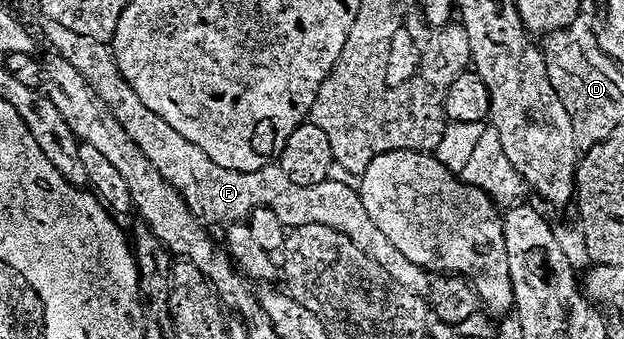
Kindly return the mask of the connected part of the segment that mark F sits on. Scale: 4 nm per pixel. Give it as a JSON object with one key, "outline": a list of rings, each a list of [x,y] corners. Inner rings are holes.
{"outline":[[[43,17],[43,33],[52,46],[54,52],[60,53],[85,79],[89,79],[89,87],[105,99],[109,111],[117,115],[117,123],[129,131],[129,139],[145,151],[145,159],[165,175],[165,179],[185,199],[185,203],[191,208],[191,212],[204,222],[223,221],[222,223],[242,222],[247,219],[255,208],[269,208],[277,213],[281,223],[286,227],[308,225],[317,223],[321,227],[333,227],[333,231],[341,231],[369,259],[381,263],[382,269],[389,271],[401,287],[409,287],[409,291],[427,295],[430,291],[432,278],[428,270],[421,268],[413,259],[407,258],[386,235],[381,232],[381,227],[373,223],[369,211],[365,211],[365,203],[361,203],[361,195],[358,189],[345,187],[345,183],[337,183],[333,180],[325,180],[321,183],[306,185],[305,183],[293,183],[285,171],[281,171],[278,163],[272,163],[261,167],[257,171],[237,171],[229,167],[221,167],[221,163],[213,163],[197,143],[189,143],[181,131],[173,131],[157,111],[149,111],[145,103],[141,103],[137,91],[129,85],[125,75],[121,73],[121,67],[117,67],[115,53],[110,44],[101,39],[92,39],[90,35],[81,35],[78,31],[69,31],[62,23]]]}

